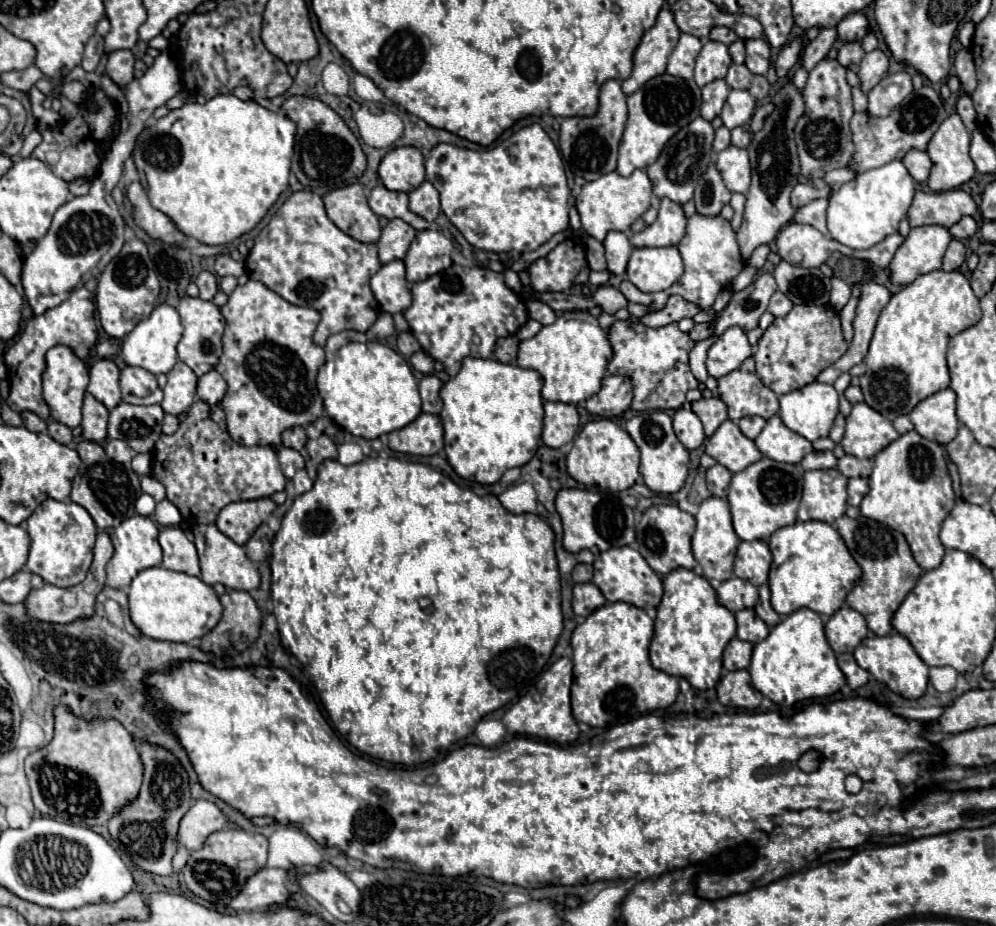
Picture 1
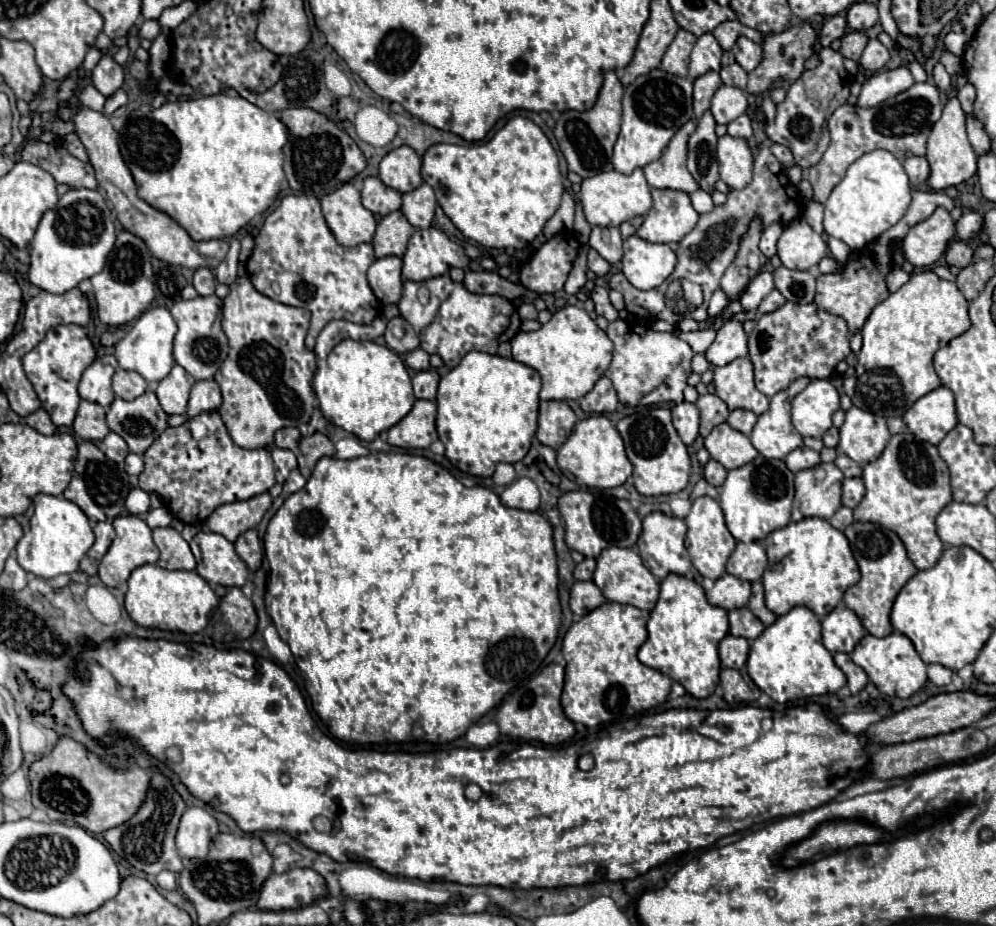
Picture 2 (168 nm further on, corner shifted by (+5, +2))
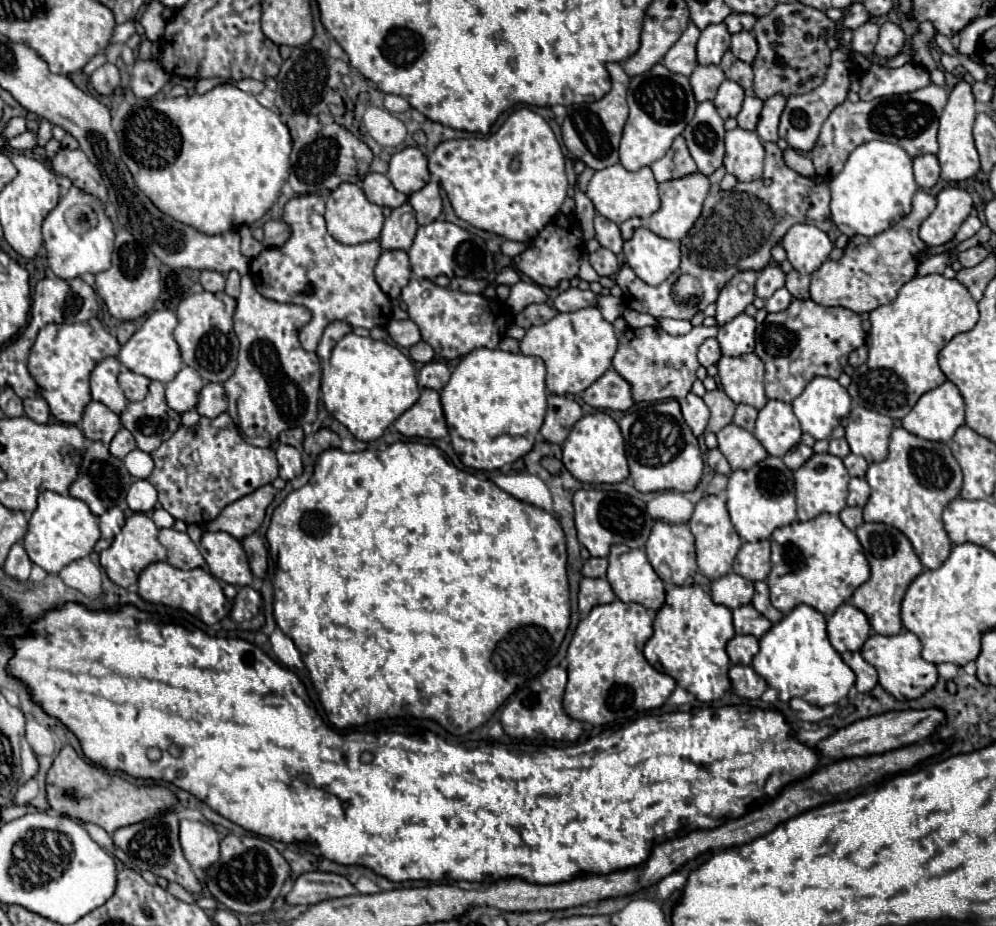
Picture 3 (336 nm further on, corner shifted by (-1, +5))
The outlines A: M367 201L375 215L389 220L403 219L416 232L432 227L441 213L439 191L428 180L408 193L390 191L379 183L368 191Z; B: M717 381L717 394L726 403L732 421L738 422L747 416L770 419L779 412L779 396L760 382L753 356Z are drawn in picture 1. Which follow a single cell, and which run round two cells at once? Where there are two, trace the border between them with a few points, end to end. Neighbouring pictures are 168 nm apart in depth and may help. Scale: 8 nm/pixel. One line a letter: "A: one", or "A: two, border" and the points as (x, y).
A: two, border (407, 193), (408, 207), (432, 224)
B: one

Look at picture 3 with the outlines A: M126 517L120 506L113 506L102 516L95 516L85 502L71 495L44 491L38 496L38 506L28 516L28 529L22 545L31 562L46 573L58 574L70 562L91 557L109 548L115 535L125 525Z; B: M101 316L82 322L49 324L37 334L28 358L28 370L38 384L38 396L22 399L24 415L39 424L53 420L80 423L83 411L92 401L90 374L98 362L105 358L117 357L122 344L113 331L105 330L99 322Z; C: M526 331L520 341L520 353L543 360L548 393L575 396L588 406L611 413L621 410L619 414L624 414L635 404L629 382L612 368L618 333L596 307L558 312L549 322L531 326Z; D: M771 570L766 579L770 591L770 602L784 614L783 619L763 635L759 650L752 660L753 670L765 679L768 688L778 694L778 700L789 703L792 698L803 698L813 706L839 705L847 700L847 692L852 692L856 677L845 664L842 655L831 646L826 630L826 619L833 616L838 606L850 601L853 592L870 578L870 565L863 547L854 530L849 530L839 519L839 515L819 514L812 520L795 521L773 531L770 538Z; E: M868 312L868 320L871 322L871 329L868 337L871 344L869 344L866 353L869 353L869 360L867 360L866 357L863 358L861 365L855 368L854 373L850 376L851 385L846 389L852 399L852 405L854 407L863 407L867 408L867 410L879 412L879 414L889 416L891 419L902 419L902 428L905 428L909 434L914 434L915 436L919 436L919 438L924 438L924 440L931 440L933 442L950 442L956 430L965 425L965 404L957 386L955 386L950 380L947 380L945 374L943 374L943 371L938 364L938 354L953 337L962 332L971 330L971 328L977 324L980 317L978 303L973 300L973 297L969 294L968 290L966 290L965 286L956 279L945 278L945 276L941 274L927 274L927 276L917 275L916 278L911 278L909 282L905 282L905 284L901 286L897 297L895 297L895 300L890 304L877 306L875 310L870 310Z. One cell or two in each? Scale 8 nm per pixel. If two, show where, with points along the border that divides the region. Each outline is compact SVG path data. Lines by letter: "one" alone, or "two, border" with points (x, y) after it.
A: two, border (99, 516), (97, 523), (100, 536), (93, 546), (93, 553)
B: two, border (38, 395), (46, 401), (51, 418)
C: two, border (611, 367), (595, 379), (578, 397)
D: two, border (784, 615), (796, 605), (804, 603), (817, 609), (826, 618)
E: two, border (945, 378), (941, 383), (929, 389), (901, 418)

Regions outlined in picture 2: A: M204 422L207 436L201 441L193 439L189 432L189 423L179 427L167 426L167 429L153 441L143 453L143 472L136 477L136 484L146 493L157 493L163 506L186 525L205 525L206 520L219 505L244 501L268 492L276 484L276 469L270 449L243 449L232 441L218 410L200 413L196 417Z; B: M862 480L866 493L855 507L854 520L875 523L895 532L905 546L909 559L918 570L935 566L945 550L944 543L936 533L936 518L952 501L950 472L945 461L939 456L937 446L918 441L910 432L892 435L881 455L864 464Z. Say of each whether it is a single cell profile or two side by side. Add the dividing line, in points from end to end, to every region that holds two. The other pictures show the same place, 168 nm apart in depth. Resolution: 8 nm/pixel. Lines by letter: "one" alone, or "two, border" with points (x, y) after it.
A: one
B: one

